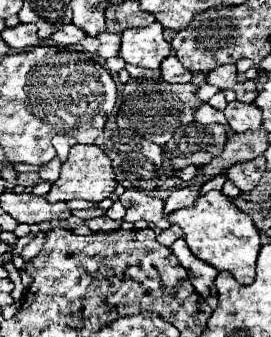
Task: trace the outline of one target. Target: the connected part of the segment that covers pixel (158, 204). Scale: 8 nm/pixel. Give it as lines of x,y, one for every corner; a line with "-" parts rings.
126,189
120,195
122,205
126,207
126,217
124,221
136,223
140,219
154,223
156,229
168,229
170,221
164,215
164,201
158,197
146,195
146,191
140,189

